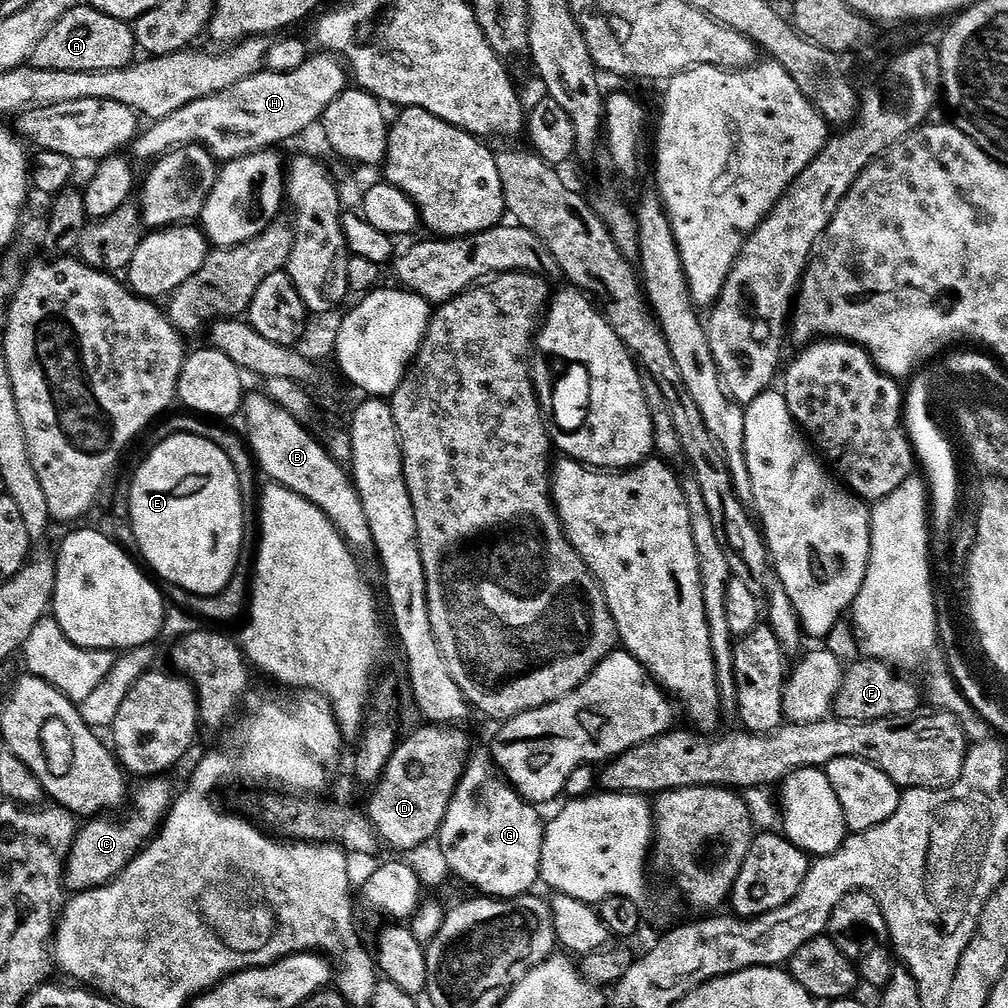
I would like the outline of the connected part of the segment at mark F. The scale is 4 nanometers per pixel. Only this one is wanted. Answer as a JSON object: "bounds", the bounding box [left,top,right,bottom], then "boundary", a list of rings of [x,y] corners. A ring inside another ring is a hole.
{"bounds":[835,658,922,720],"boundary":[[[860,658],[853,668],[849,667],[844,673],[844,685],[840,687],[840,693],[836,698],[835,713],[839,716],[841,720],[891,720],[894,716],[907,716],[909,714],[915,714],[921,711],[922,704],[920,704],[920,696],[922,700],[922,688],[915,684],[912,680],[907,680],[907,675],[901,674],[897,669],[893,668],[890,664],[883,664],[880,660],[874,660],[871,658]]]}

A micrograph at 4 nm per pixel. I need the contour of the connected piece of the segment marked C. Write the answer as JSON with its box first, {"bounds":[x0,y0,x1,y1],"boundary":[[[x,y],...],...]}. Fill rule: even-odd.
{"bounds":[64,775,174,893],"boundary":[[[167,775],[154,776],[143,781],[140,789],[135,789],[134,800],[140,809],[125,820],[112,818],[92,818],[79,829],[74,846],[68,855],[68,865],[64,868],[64,882],[69,893],[89,892],[106,886],[136,856],[144,851],[146,845],[159,833],[163,823],[172,811],[174,791]]]}

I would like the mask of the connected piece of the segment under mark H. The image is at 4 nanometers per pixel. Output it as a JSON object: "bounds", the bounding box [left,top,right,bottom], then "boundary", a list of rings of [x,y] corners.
{"bounds":[131,54,350,162],"boundary":[[[328,54],[319,55],[309,55],[305,63],[293,72],[261,70],[256,75],[238,82],[238,86],[230,86],[230,90],[222,90],[213,96],[198,98],[198,102],[190,102],[190,106],[182,106],[182,110],[148,126],[152,128],[145,127],[131,143],[131,155],[137,161],[140,159],[155,162],[173,148],[199,144],[207,148],[217,161],[227,162],[249,156],[251,152],[262,152],[273,146],[280,146],[276,144],[282,143],[283,140],[295,141],[300,132],[308,126],[323,121],[326,106],[330,106],[330,102],[334,102],[334,98],[338,98],[338,94],[342,94],[350,84],[349,73],[339,59]]]}

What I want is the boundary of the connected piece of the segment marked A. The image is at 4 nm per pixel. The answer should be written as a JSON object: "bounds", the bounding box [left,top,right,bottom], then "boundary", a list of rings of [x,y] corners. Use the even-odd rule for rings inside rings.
{"bounds":[31,6,137,72],"boundary":[[[77,6],[59,20],[34,46],[31,67],[38,70],[74,70],[75,72],[105,72],[127,68],[137,55],[136,33],[133,25],[127,20],[110,18],[91,6]]]}

